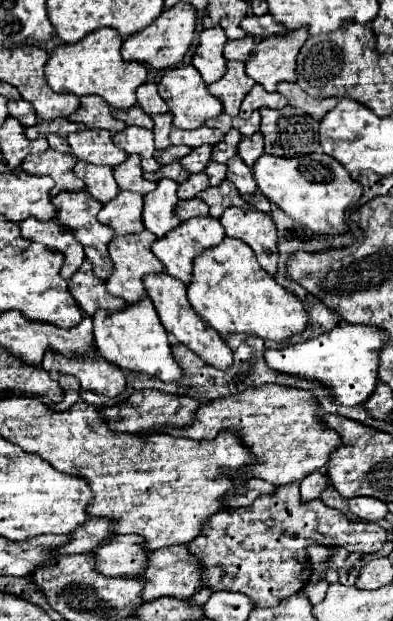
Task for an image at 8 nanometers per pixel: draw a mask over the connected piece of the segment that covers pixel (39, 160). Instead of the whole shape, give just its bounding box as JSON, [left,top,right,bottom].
[22,150,84,196]

